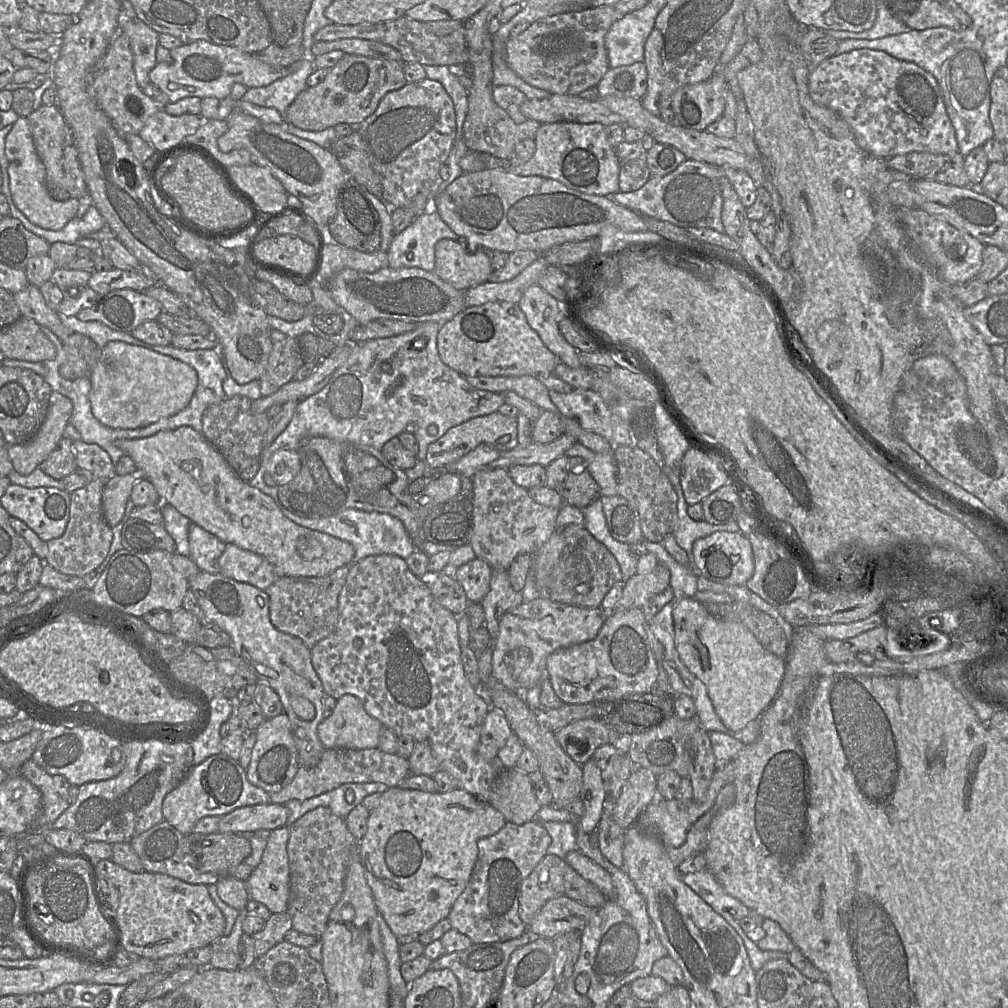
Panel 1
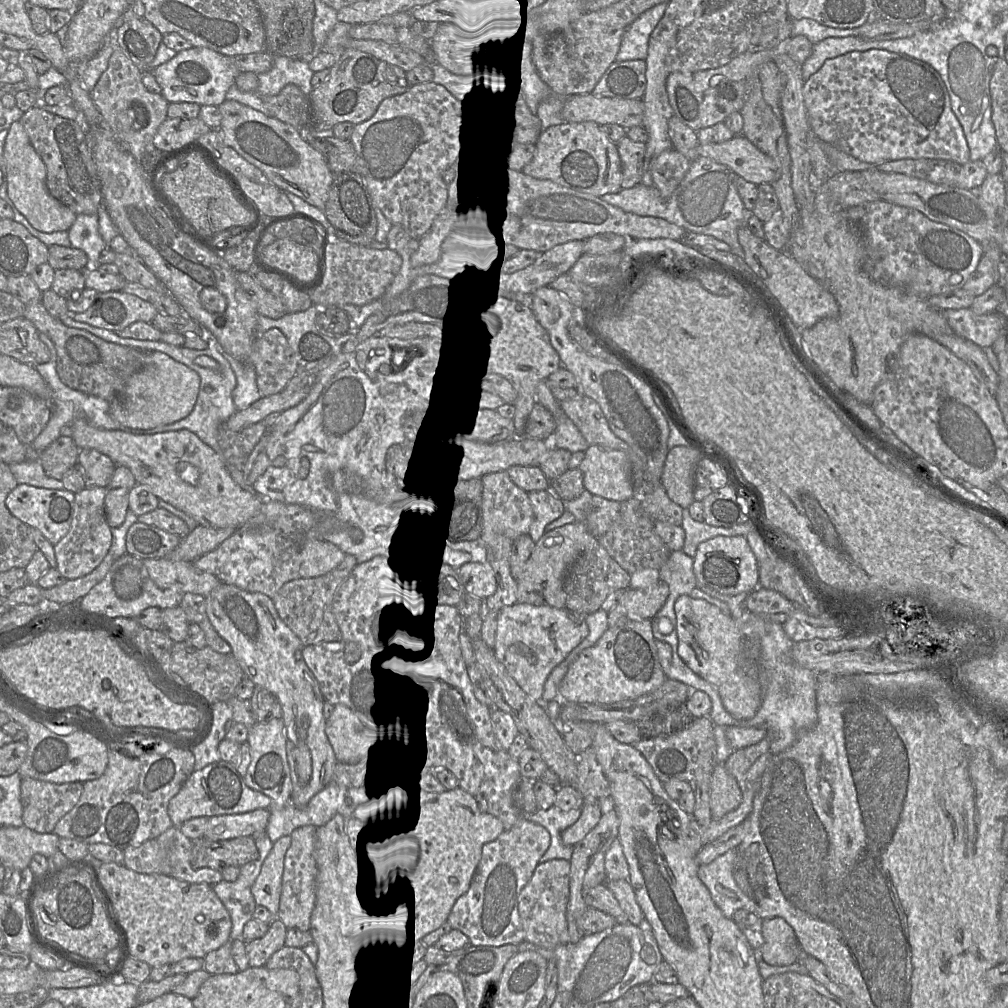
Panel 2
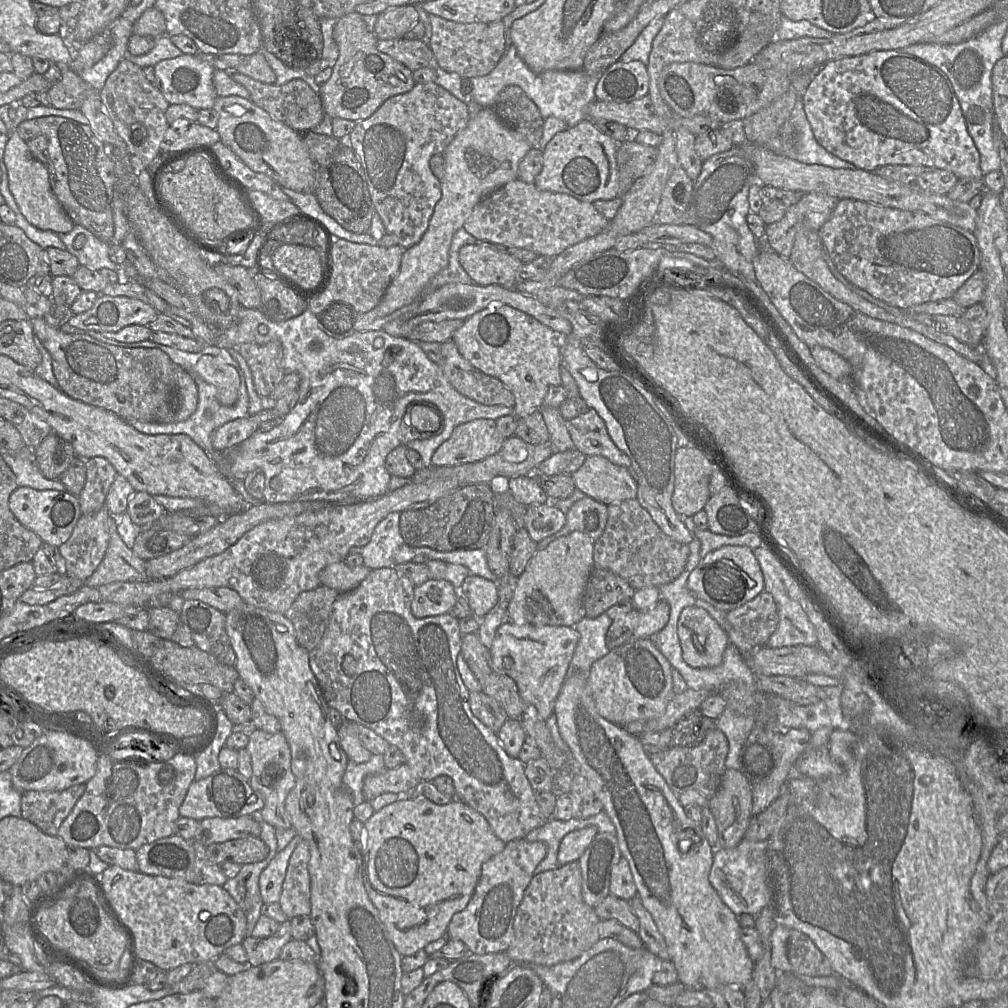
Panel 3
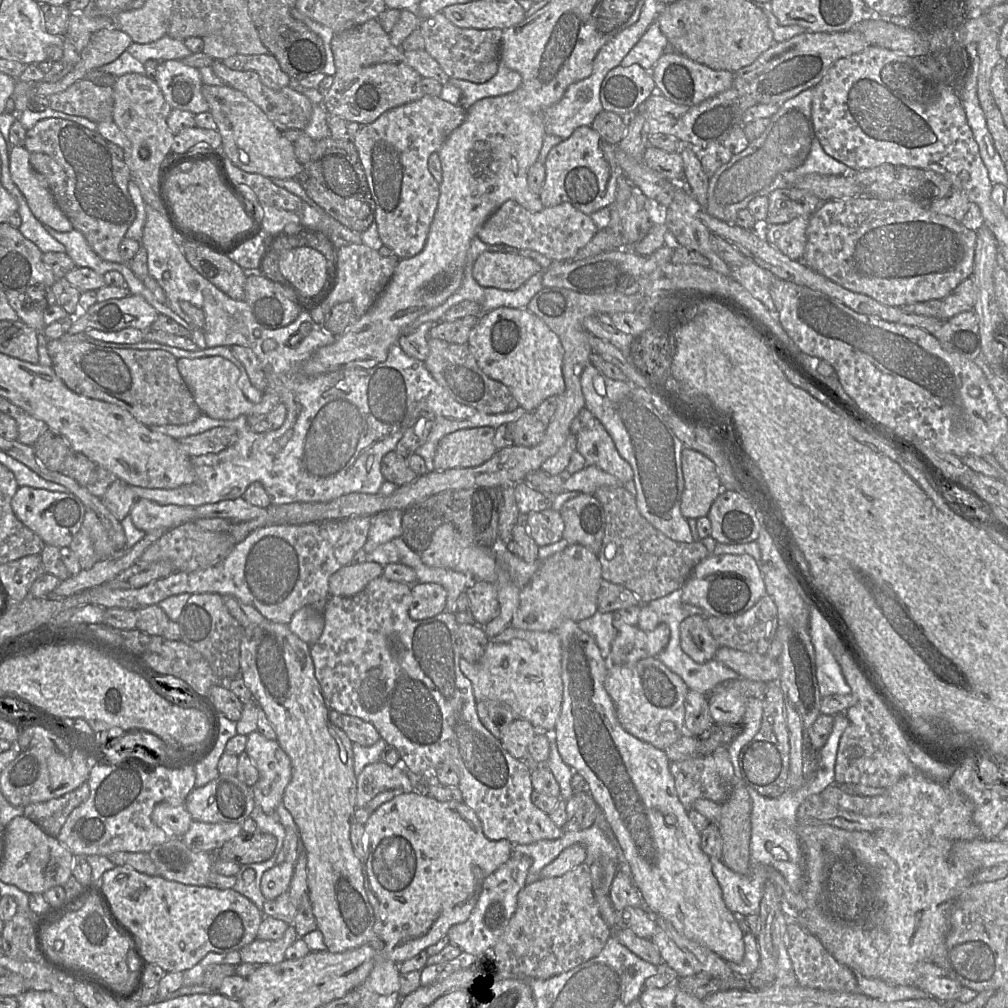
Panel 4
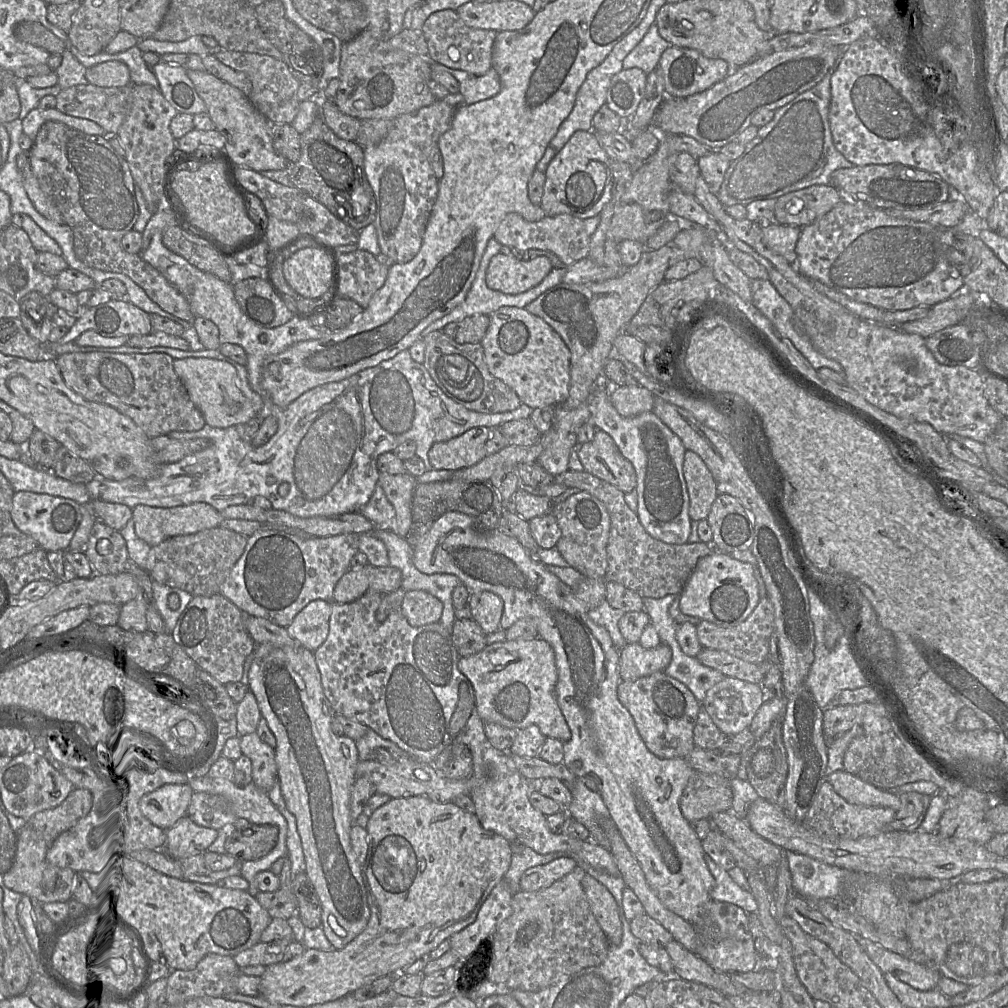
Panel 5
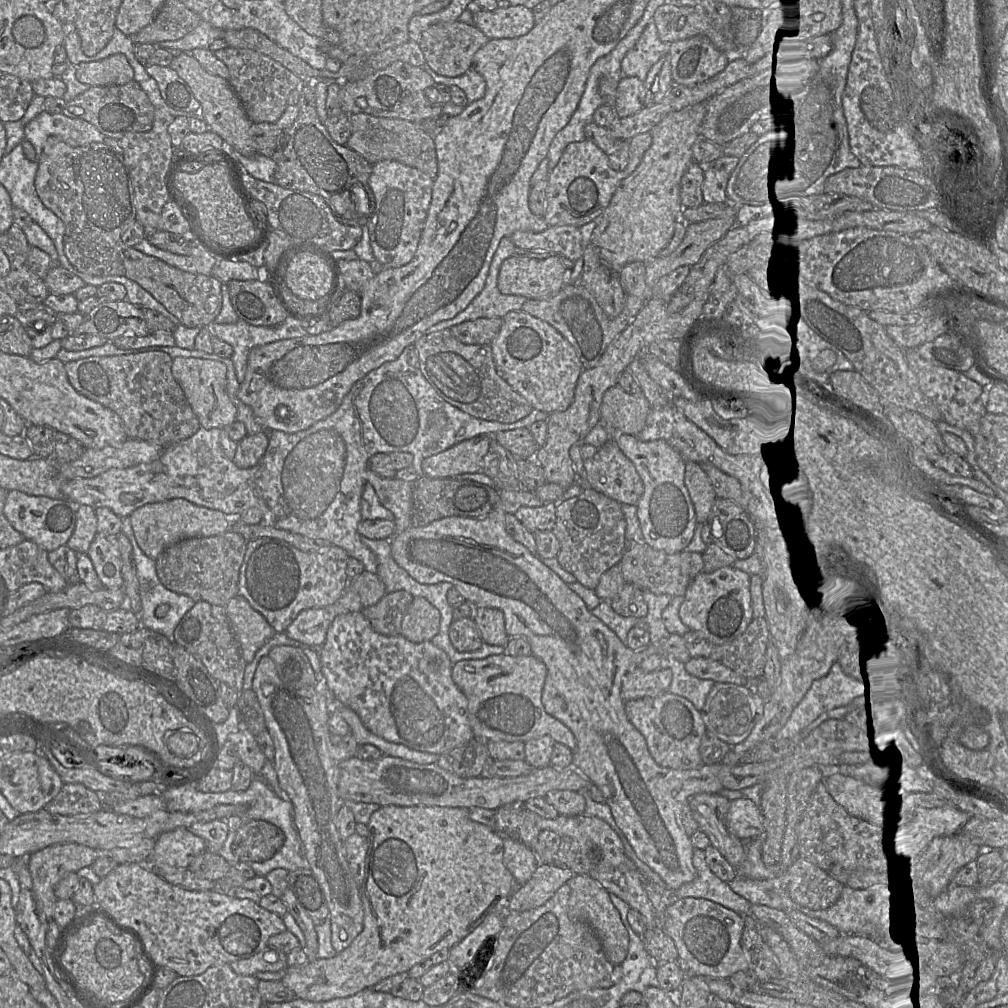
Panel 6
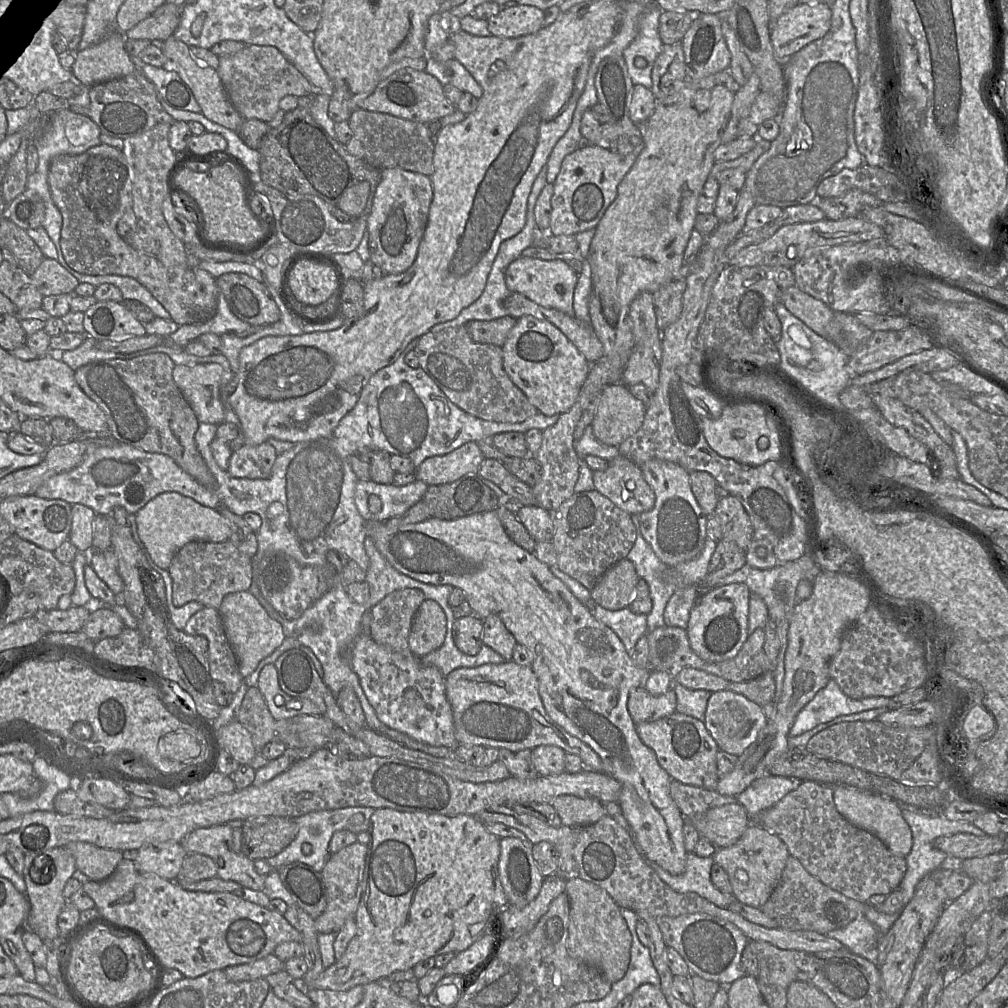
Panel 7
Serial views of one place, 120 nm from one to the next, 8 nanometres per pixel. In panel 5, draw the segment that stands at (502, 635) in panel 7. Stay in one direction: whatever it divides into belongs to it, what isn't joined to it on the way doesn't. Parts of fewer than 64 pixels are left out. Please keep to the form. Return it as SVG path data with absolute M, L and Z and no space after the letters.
M488 591L471 593L468 600L472 619L478 623L484 633L492 634L500 629L503 614L503 601Z

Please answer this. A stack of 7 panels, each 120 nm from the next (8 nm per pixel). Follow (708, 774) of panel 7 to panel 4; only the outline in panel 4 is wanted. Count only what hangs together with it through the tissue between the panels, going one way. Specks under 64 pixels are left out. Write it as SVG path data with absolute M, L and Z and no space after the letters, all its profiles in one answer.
M649 657L633 664L610 665L605 689L611 697L621 726L636 738L665 750L686 734L685 700L689 688L658 657Z

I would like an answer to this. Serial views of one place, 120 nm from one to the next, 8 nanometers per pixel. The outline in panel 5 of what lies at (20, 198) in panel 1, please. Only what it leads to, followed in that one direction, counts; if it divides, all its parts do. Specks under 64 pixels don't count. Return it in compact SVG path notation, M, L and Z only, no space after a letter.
M19 154L17 157L17 167L22 173L26 193L36 210L54 223L65 223L60 211L41 190L39 182L31 170L28 154Z

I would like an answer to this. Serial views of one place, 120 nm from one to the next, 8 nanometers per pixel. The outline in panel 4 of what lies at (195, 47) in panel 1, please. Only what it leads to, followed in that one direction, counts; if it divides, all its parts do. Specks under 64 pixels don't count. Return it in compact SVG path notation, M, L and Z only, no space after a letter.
M180 60L158 62L156 83L172 109L195 115L209 111L209 104L201 91L203 82L199 69Z

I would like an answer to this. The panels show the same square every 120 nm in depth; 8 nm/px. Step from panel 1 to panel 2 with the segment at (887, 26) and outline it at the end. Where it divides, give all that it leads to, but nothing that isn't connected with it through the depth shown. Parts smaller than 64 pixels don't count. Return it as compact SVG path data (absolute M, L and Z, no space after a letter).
M803 18L792 20L791 36L805 36L812 44L822 41L829 37L857 37L862 36L868 28L868 23L851 29L832 28L819 24L818 22Z

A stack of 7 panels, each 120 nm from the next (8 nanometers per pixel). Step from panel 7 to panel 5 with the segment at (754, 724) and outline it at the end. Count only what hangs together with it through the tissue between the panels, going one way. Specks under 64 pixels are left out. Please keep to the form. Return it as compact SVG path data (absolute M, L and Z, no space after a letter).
M725 677L707 692L701 705L718 729L732 737L750 727L765 700L761 685Z

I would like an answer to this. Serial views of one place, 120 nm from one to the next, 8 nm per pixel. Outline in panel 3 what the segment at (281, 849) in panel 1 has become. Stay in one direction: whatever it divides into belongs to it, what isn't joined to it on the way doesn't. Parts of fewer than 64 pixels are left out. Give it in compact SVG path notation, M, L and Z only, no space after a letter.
M296 835L284 850L275 855L260 874L259 890L263 903L279 902L290 857L301 840L301 837Z

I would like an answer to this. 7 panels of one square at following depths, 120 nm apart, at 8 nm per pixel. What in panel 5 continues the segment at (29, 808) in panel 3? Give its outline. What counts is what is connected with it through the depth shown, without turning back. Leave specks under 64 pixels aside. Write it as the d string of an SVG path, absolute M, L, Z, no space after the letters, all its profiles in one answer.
M75 788L60 805L37 812L27 823L51 845L62 832L73 827L89 811L91 804L91 791Z

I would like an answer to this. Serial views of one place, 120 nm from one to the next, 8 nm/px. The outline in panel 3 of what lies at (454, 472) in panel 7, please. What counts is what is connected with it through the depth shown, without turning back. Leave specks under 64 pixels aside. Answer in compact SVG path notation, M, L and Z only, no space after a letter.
M474 420L453 430L449 439L434 452L432 466L459 466L479 462L498 453L504 442L494 420Z

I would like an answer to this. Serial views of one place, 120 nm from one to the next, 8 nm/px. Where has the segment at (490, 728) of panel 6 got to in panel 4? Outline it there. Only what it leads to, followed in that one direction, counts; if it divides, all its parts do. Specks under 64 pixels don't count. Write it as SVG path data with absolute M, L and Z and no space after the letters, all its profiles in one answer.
M508 626L489 639L480 660L470 664L460 659L459 668L471 682L477 702L495 701L508 706L515 718L530 722L538 732L555 728L562 703L562 650L555 631L529 631Z

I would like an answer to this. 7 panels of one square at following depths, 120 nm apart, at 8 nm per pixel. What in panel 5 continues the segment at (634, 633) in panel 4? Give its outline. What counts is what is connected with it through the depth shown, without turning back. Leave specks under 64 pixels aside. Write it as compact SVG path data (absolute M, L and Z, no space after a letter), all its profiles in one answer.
M627 643L619 652L620 678L622 681L634 681L664 672L671 657L671 649L663 643L652 649L645 649L639 643Z

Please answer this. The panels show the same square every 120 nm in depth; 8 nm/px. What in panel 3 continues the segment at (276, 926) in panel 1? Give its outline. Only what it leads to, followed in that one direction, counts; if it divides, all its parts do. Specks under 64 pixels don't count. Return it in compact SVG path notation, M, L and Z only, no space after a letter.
M289 920L280 924L277 932L267 938L247 936L242 946L250 966L259 966L279 959L283 946L292 939L291 923Z

